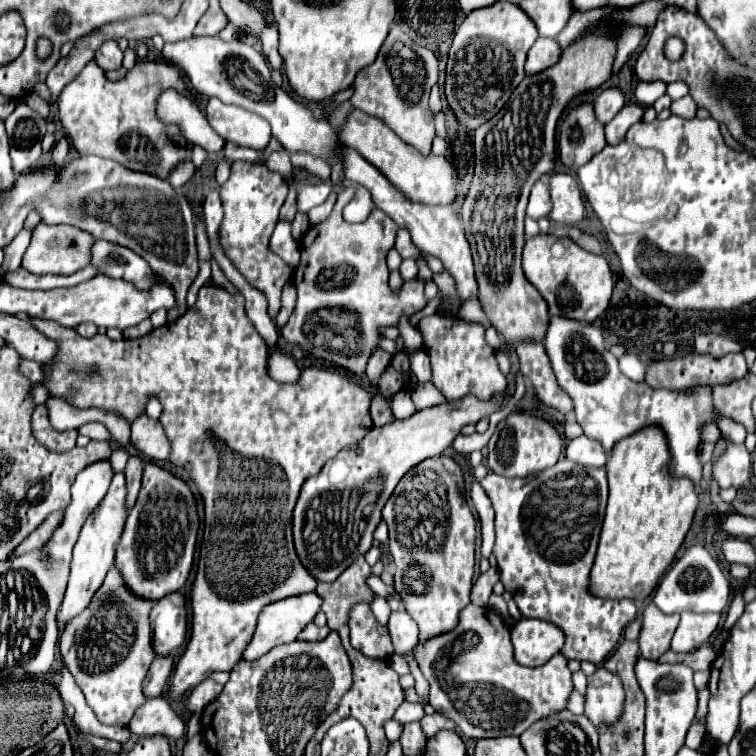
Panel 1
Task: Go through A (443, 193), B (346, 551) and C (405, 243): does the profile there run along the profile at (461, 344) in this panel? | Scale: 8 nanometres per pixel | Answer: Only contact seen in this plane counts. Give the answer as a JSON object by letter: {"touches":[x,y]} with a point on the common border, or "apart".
{"A":"apart","B":{"touches":[476,398]},"C":"apart"}

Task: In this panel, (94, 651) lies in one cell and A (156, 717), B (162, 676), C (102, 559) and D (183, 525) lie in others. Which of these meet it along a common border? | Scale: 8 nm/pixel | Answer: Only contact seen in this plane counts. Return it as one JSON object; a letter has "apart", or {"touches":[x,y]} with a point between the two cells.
{"A":{"touches":[134,713]},"B":{"touches":[144,679]},"C":{"touches":[90,601]},"D":{"touches":[127,588]}}

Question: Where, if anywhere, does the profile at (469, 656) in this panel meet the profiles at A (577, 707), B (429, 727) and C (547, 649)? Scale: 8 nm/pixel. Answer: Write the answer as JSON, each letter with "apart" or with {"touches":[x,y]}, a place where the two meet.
{"A":{"touches":[568,699]},"B":{"touches":[448,718]},"C":{"touches":[523,664]}}

